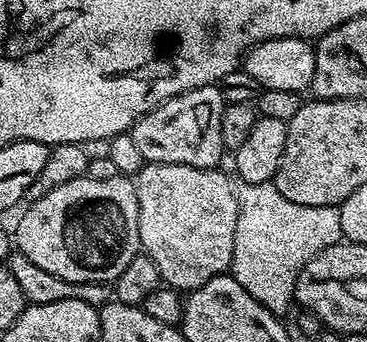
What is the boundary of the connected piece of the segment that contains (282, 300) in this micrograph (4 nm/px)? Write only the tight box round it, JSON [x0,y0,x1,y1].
[230,182,343,313]

